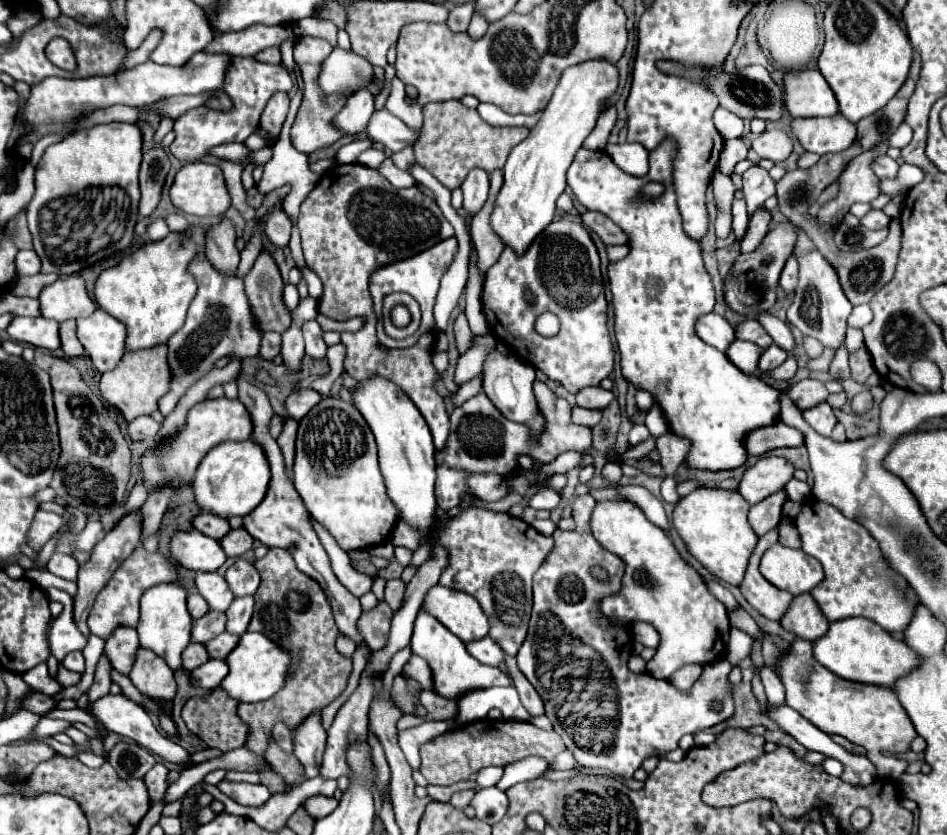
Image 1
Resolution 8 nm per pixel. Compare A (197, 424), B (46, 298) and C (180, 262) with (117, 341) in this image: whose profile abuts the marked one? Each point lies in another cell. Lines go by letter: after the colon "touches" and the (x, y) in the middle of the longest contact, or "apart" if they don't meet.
A: apart
B: touches (87, 316)
C: touches (120, 322)

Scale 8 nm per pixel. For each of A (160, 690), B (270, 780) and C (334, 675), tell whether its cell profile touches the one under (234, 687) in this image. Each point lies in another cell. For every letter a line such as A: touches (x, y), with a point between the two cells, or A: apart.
A: apart
B: apart
C: touches (287, 672)

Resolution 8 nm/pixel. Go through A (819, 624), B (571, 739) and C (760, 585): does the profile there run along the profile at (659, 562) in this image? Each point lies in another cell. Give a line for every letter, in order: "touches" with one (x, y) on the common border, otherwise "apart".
A: apart
B: touches (607, 550)
C: apart

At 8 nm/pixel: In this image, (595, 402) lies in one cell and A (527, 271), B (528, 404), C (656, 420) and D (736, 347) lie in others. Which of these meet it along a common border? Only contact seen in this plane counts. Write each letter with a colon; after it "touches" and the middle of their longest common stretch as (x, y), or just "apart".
A: touches (586, 387)
B: apart
C: apart
D: apart

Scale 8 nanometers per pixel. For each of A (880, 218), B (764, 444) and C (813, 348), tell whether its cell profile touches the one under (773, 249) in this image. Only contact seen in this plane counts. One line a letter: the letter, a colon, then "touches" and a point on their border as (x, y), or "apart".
A: apart
B: apart
C: apart

